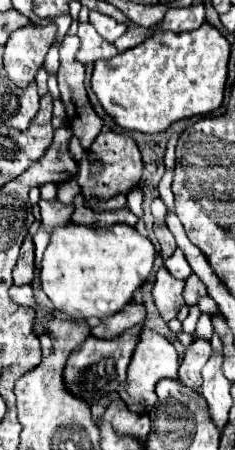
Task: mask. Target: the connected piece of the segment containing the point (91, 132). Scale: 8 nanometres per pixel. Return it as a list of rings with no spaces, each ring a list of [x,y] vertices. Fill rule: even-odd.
[[[67,34],[61,44],[61,66],[57,70],[57,80],[69,126],[73,134],[81,140],[83,148],[87,150],[101,132],[103,120],[93,112],[89,104],[87,90],[83,84],[85,66],[75,60],[77,50],[79,50],[79,38]]]

